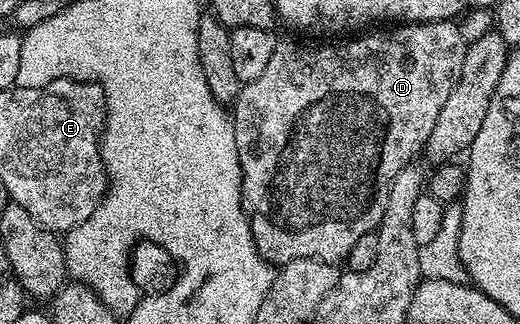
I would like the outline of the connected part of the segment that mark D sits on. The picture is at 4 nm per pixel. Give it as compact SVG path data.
M455 20L400 23L395 27L368 31L348 40L352 39L345 45L299 45L296 41L281 40L274 47L274 55L262 70L262 75L258 75L258 79L243 82L240 93L231 106L234 143L238 143L238 159L242 171L240 208L248 216L256 249L273 266L279 267L294 259L343 262L350 247L354 247L354 243L358 243L362 235L373 232L380 226L382 211L386 211L386 195L390 195L390 183L394 183L394 175L398 175L398 171L413 164L417 160L416 156L425 152L430 131L434 131L434 122L438 120L450 91L454 91L458 75L462 75L462 59L466 59L468 50L468 42L464 40Z

